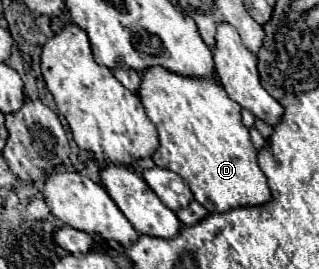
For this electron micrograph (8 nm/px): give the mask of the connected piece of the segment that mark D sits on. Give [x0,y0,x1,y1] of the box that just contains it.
[139,68,271,214]

